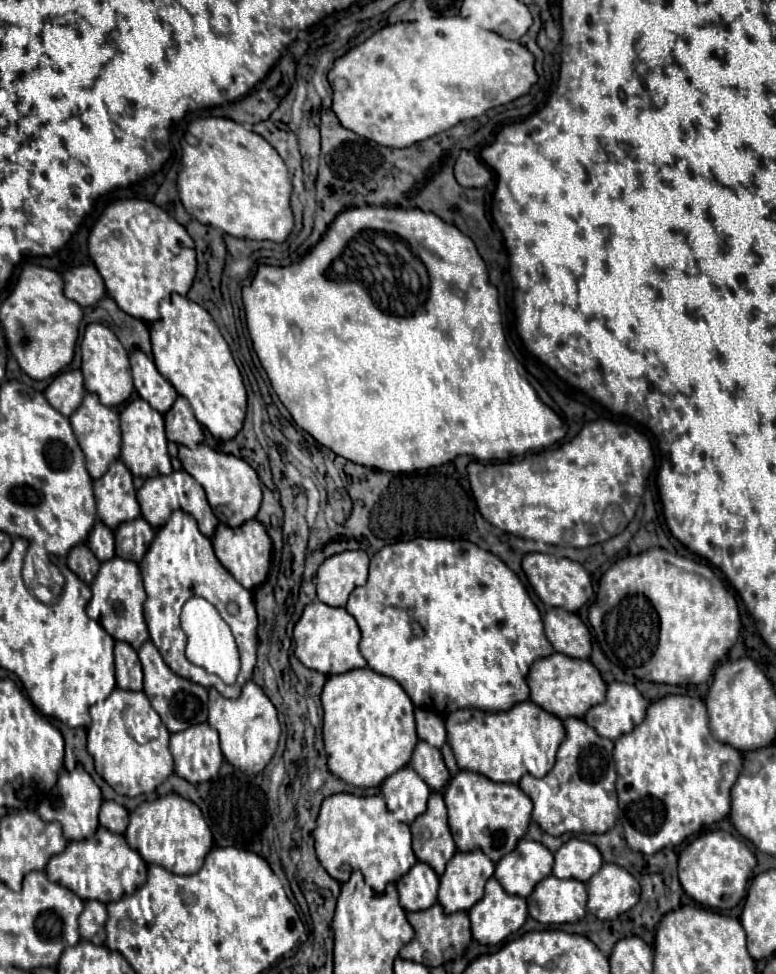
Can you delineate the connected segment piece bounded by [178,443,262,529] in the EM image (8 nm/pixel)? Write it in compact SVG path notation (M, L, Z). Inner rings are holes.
M200 443L196 449L180 447L178 457L182 461L184 471L190 473L204 487L212 513L218 517L220 523L226 523L228 527L236 529L256 517L262 503L262 485L258 481L256 471L244 459L214 451L206 443Z

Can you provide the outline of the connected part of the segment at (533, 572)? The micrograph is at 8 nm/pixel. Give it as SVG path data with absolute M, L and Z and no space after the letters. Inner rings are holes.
M528 553L522 561L522 569L528 577L528 583L532 585L532 589L536 591L536 595L544 605L560 607L564 611L576 613L592 597L592 581L588 573L582 569L582 565L570 559L564 559L564 557L554 559L552 555L544 555L544 553ZM588 587L590 587L590 593L588 593Z

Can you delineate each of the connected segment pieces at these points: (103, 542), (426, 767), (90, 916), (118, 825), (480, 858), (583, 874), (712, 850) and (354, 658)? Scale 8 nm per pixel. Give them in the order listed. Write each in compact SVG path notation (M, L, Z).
M96 521L90 539L88 539L88 547L94 551L98 561L108 561L114 557L114 533L110 527L106 527L102 521Z
M420 741L414 749L410 767L426 781L432 791L442 791L450 781L450 771L442 759L440 749L430 747L426 741Z
M86 901L84 905L84 911L78 919L80 923L80 937L84 941L90 941L94 945L104 945L104 939L106 939L106 931L104 931L104 925L106 925L106 905L100 903L100 901Z
M104 801L100 809L100 825L112 833L124 833L128 827L128 811L114 801Z
M458 851L446 865L446 873L440 877L438 903L444 907L446 915L470 911L470 907L482 899L484 885L492 875L494 863L486 859L482 851Z
M570 839L556 851L552 875L558 879L576 879L588 883L590 877L598 873L600 867L602 855L592 843Z
M708 831L696 837L679 854L678 877L682 889L696 903L712 909L732 909L746 895L748 881L756 867L756 857L740 839L732 837L726 831Z
M322 601L310 603L310 607L304 609L300 621L294 627L294 655L306 665L308 669L314 669L324 675L340 675L352 669L366 667L366 659L362 657L358 643L360 643L360 629L354 621L354 617L342 609L342 607L326 607Z

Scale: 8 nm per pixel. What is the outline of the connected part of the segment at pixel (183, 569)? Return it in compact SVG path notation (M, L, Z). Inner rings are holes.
M174 511L170 515L168 523L158 529L154 543L150 545L150 551L146 553L146 559L140 563L142 579L144 579L144 589L146 589L146 603L144 603L144 619L148 623L150 631L150 641L158 647L162 659L166 659L166 665L176 673L182 675L184 679L198 683L202 687L216 687L218 693L226 699L236 699L240 695L242 685L252 677L252 669L256 665L256 647L258 647L258 619L256 619L256 609L252 601L252 593L246 591L224 567L218 563L212 541L200 533L196 519L184 511ZM190 597L204 597L210 601L222 615L222 619L230 625L232 635L238 643L240 659L242 659L242 669L238 673L238 679L234 685L226 687L216 675L210 675L202 671L202 667L194 667L186 655L186 635L180 627L180 609Z

